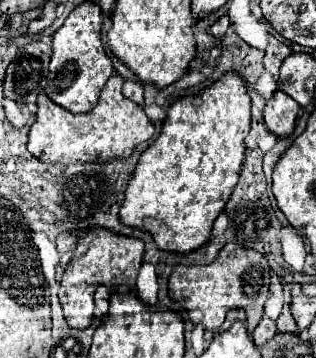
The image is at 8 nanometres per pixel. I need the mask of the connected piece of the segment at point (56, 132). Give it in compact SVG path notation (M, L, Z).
M112 75L108 83L104 85L100 99L96 107L88 113L74 115L54 101L46 97L46 93L40 93L40 99L36 101L36 123L30 127L28 133L28 149L34 157L46 161L46 163L88 163L102 157L102 161L110 161L114 157L128 157L134 147L154 135L154 125L146 117L144 109L140 105L134 105L130 99L122 93L124 77Z

